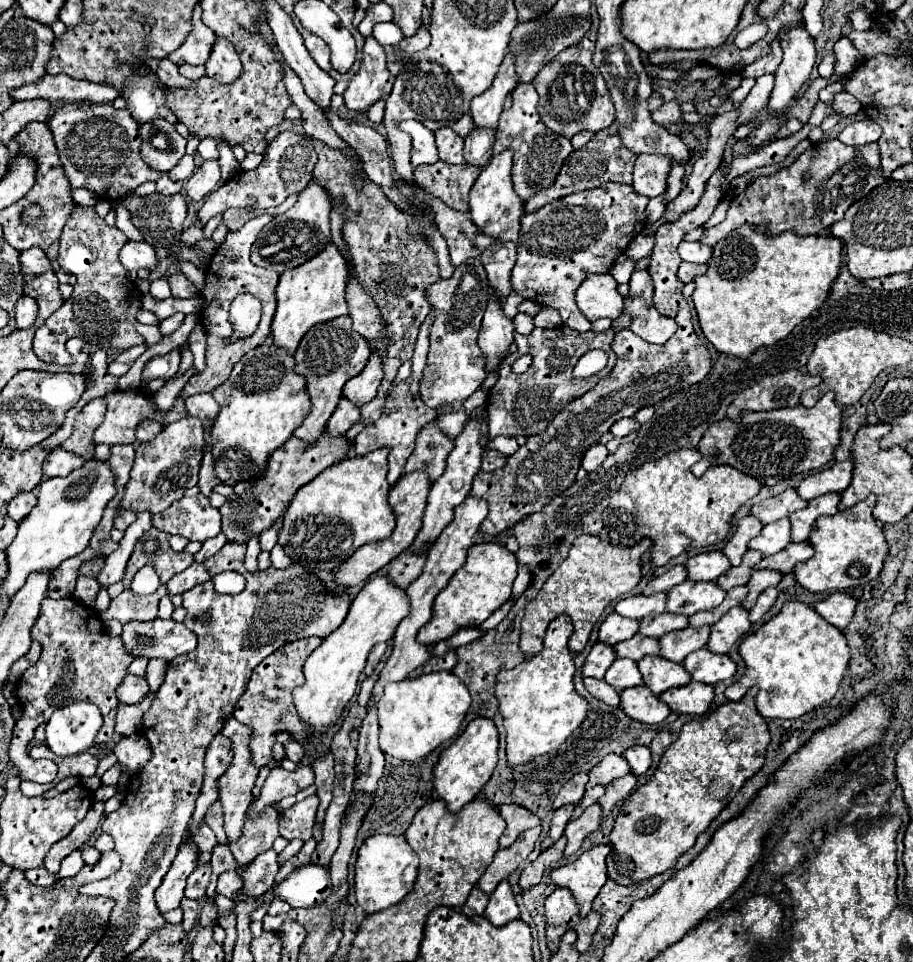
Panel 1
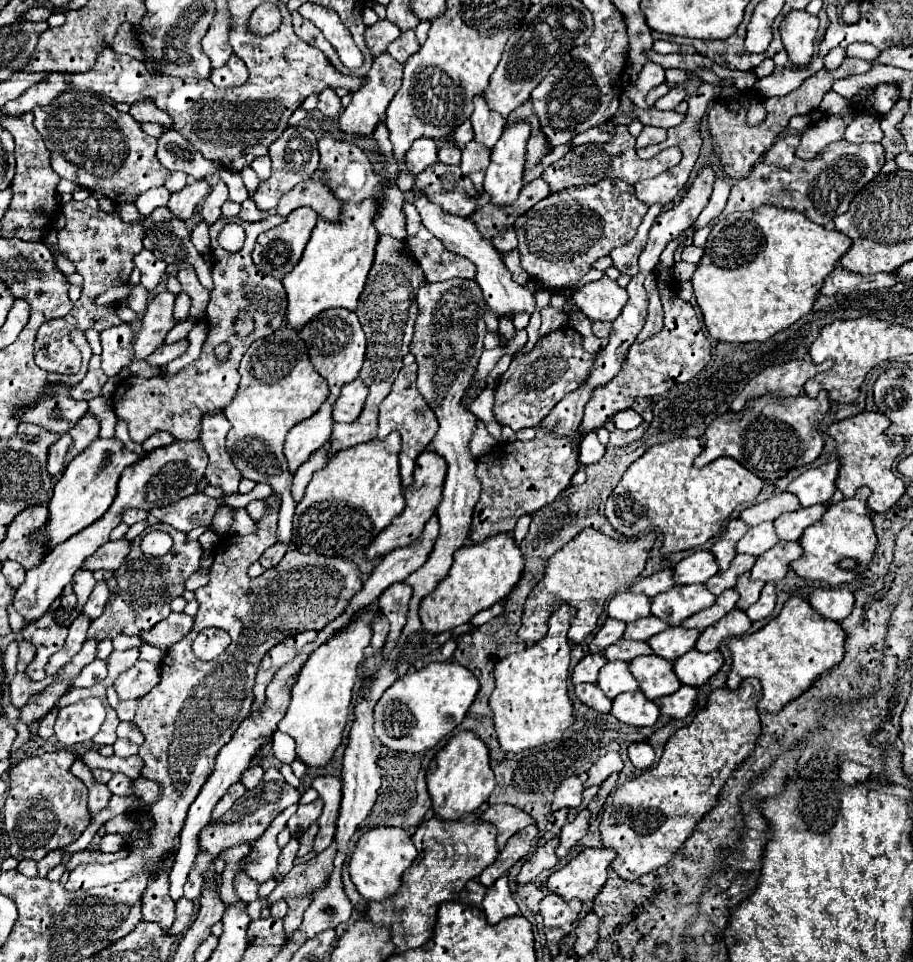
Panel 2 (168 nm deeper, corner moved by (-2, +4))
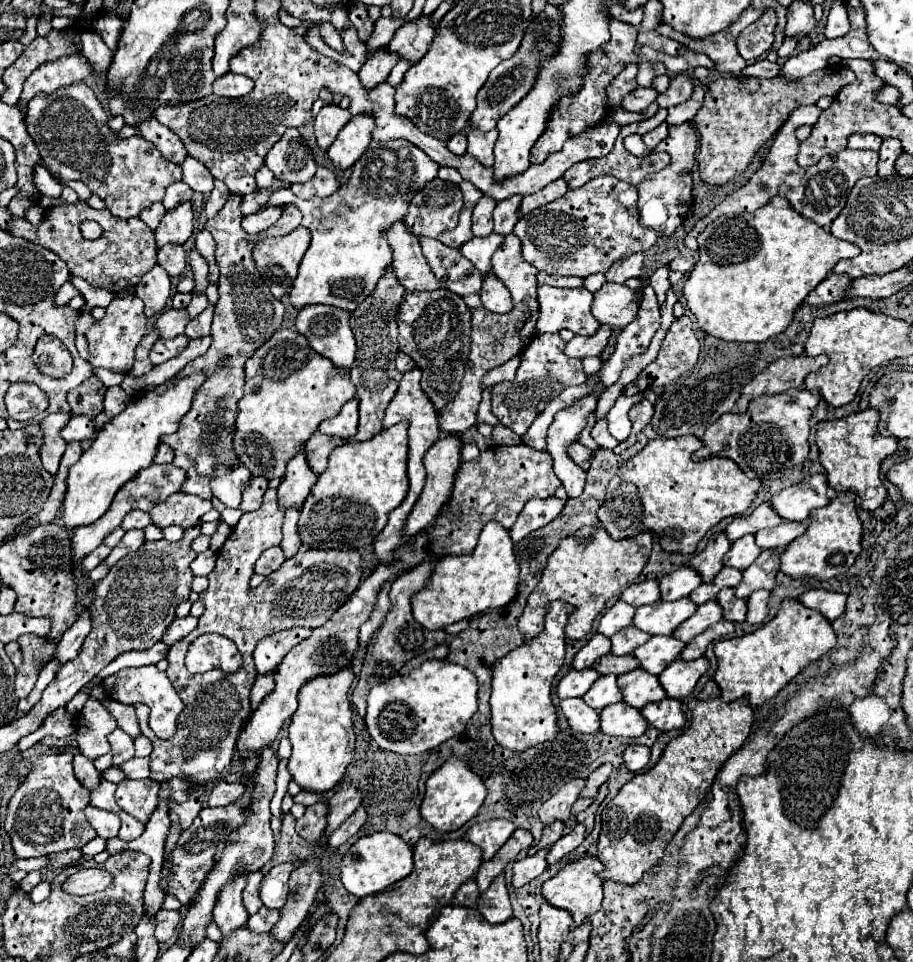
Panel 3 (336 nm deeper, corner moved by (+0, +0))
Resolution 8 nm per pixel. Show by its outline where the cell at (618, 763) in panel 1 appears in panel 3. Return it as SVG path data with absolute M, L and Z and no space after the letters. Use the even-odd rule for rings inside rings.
M604 764L604 766L596 768L596 770L586 778L586 786L582 788L580 796L584 796L584 798L594 798L596 792L598 792L598 788L608 780L610 772L612 772L612 764Z

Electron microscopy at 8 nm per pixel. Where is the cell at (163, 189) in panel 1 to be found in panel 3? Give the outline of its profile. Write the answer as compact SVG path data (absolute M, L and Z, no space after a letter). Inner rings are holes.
M154 204L152 208L148 208L146 212L142 212L140 214L140 218L154 230L158 224L160 224L160 220L164 218L164 214L166 214L166 210L164 210L164 206L162 204Z

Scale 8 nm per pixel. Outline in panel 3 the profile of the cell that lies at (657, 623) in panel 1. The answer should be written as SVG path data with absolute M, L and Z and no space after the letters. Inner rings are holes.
M628 626L620 632L616 632L610 642L612 642L612 650L610 654L614 656L626 656L626 654L632 654L632 650L640 644L644 644L646 640L650 638L650 634L644 634L642 630L638 630L636 626Z

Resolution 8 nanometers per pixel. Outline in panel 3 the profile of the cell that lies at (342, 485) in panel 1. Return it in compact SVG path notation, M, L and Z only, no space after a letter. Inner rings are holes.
M398 422L366 442L348 442L332 450L328 468L318 476L300 510L300 536L306 548L372 550L376 534L386 526L388 514L408 492L408 422Z

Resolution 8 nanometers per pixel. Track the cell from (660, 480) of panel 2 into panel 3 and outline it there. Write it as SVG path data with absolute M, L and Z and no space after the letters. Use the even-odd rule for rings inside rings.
M680 436L680 438L658 438L650 440L636 456L632 456L618 474L608 482L606 486L606 498L604 504L598 510L598 518L606 532L614 540L632 538L640 532L650 530L660 538L660 546L666 552L680 552L680 554L694 554L698 542L704 538L704 534L716 526L720 520L728 516L744 514L746 508L752 504L752 500L758 494L760 482L750 480L732 460L728 458L706 458L704 462L692 462L692 454L700 450L702 442L696 436ZM620 482L632 482L638 488L638 494L616 494Z

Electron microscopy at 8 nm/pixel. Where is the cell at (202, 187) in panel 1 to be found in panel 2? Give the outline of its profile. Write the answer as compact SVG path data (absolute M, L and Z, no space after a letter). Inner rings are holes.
M198 180L198 182L192 182L190 186L182 188L180 192L174 192L168 200L168 208L172 210L172 214L176 214L178 218L182 220L188 220L192 218L196 206L208 196L210 192L210 184L208 180Z

